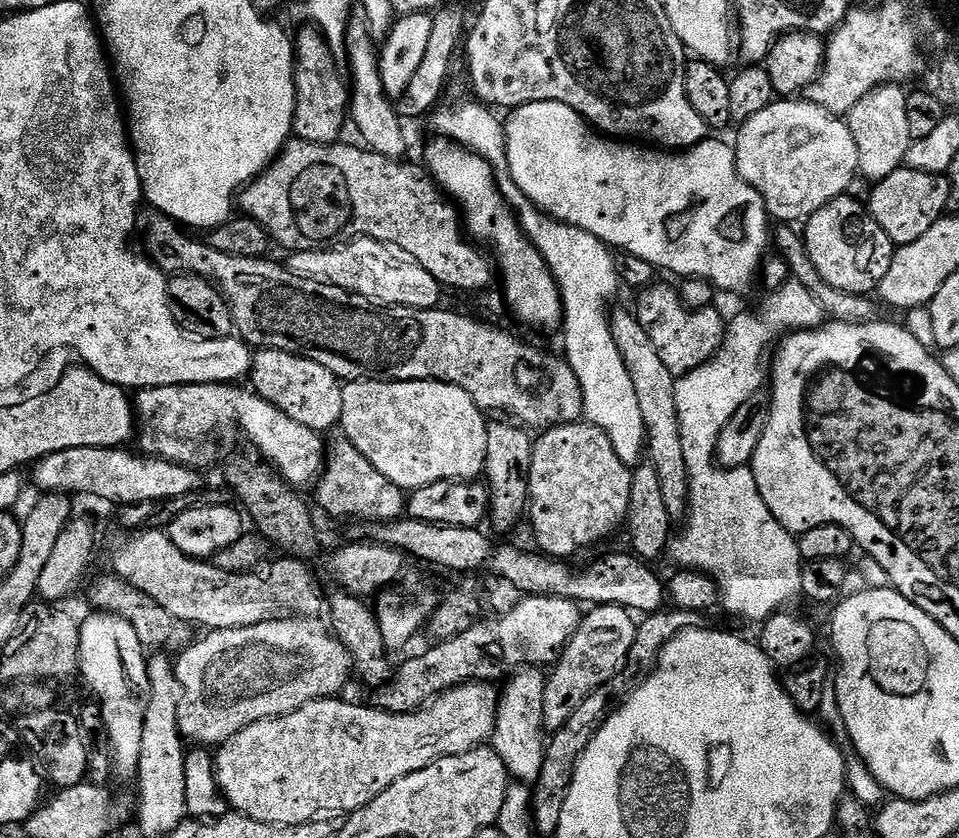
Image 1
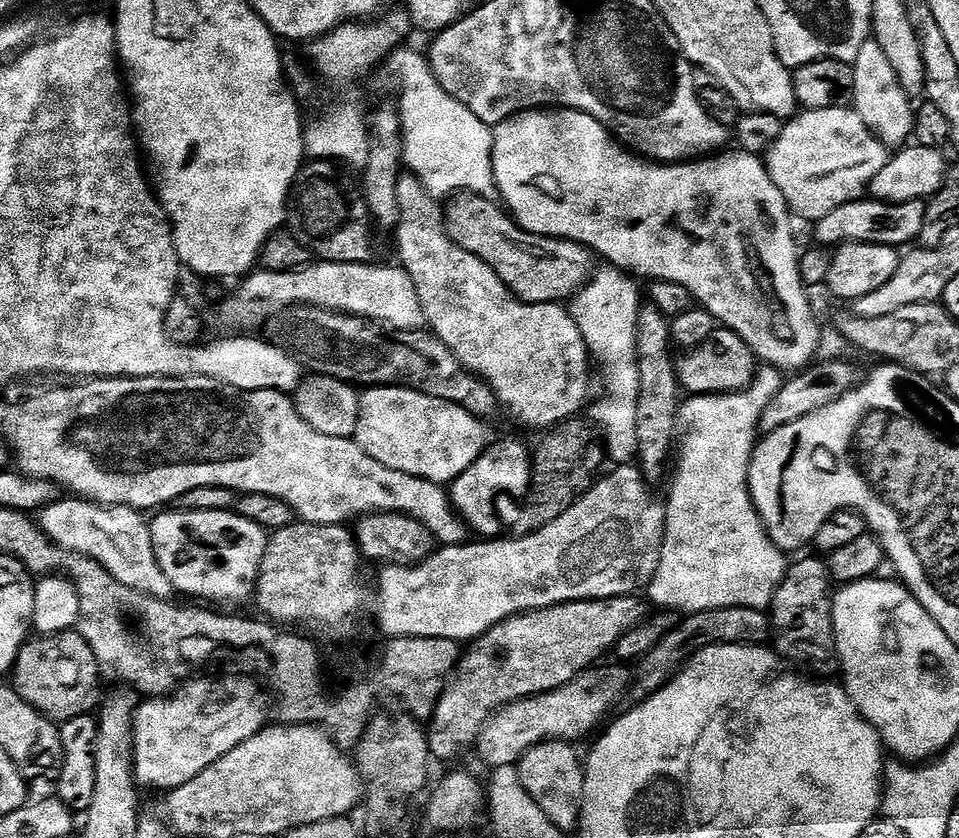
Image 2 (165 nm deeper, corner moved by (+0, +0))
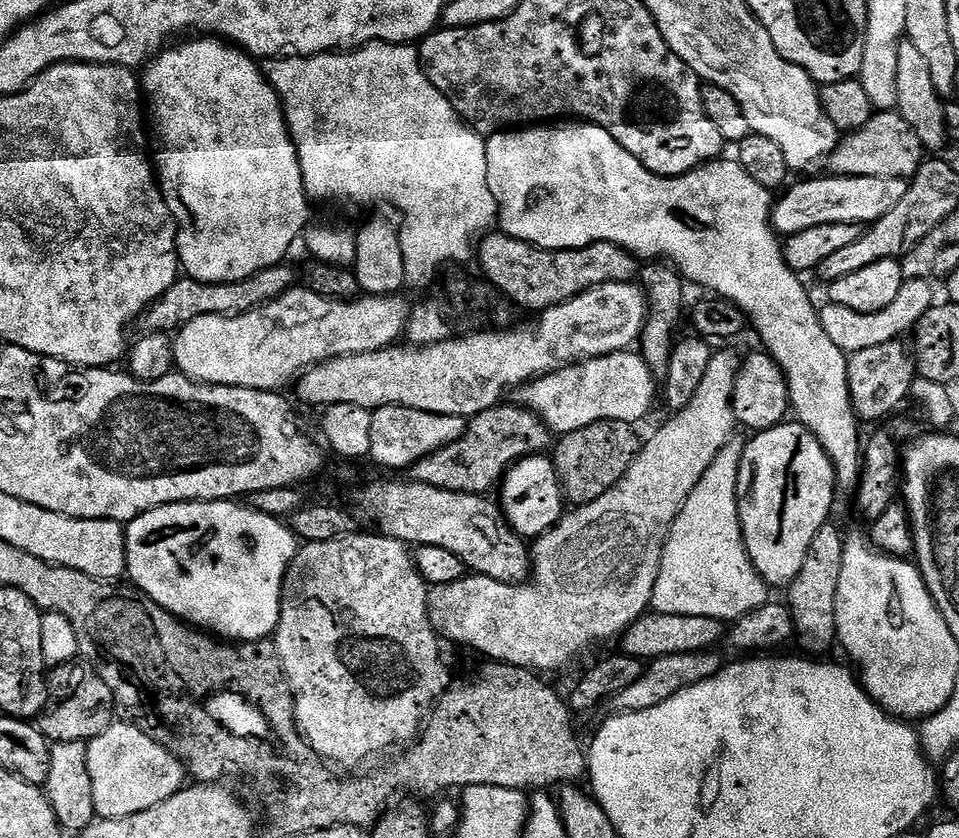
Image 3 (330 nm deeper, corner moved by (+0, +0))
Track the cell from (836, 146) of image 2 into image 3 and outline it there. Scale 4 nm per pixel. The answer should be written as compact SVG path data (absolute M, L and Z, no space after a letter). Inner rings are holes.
M895 110L877 111L870 118L870 122L866 122L866 126L862 126L857 132L847 133L830 153L831 171L837 176L869 176L870 178L902 178L908 180L915 176L925 159L926 150L918 138L918 134L914 134L914 130L910 130L910 122L903 120L900 113Z

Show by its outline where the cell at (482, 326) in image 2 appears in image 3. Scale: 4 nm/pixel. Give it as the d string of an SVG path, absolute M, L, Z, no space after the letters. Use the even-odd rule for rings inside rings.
M625 350L590 356L547 372L545 376L537 376L515 389L514 400L556 434L582 430L600 420L624 420L635 425L658 400L658 380L639 351Z

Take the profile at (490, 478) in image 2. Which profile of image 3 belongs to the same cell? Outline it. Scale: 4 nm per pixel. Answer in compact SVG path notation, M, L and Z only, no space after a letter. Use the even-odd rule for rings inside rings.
M547 455L523 456L504 473L498 485L498 507L504 518L518 535L535 538L550 530L560 521L566 511L566 499L561 491L560 479L557 476L553 461Z

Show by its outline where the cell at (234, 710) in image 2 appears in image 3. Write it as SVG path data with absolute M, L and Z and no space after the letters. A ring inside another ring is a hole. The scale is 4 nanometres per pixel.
M114 722L87 741L88 769L94 786L94 806L99 819L126 818L166 802L186 784L186 769L172 752L151 740L138 726Z

